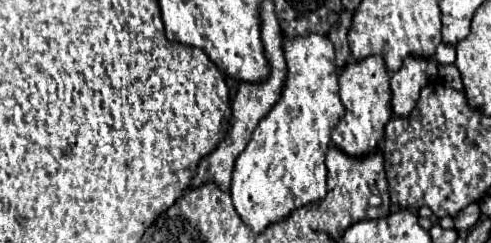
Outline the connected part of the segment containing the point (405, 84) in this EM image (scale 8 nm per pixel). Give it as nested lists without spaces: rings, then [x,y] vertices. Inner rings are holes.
[[[408,55],[402,69],[394,71],[390,77],[392,89],[392,111],[396,115],[410,115],[420,95],[420,89],[428,85],[438,75],[438,65],[432,59]]]

